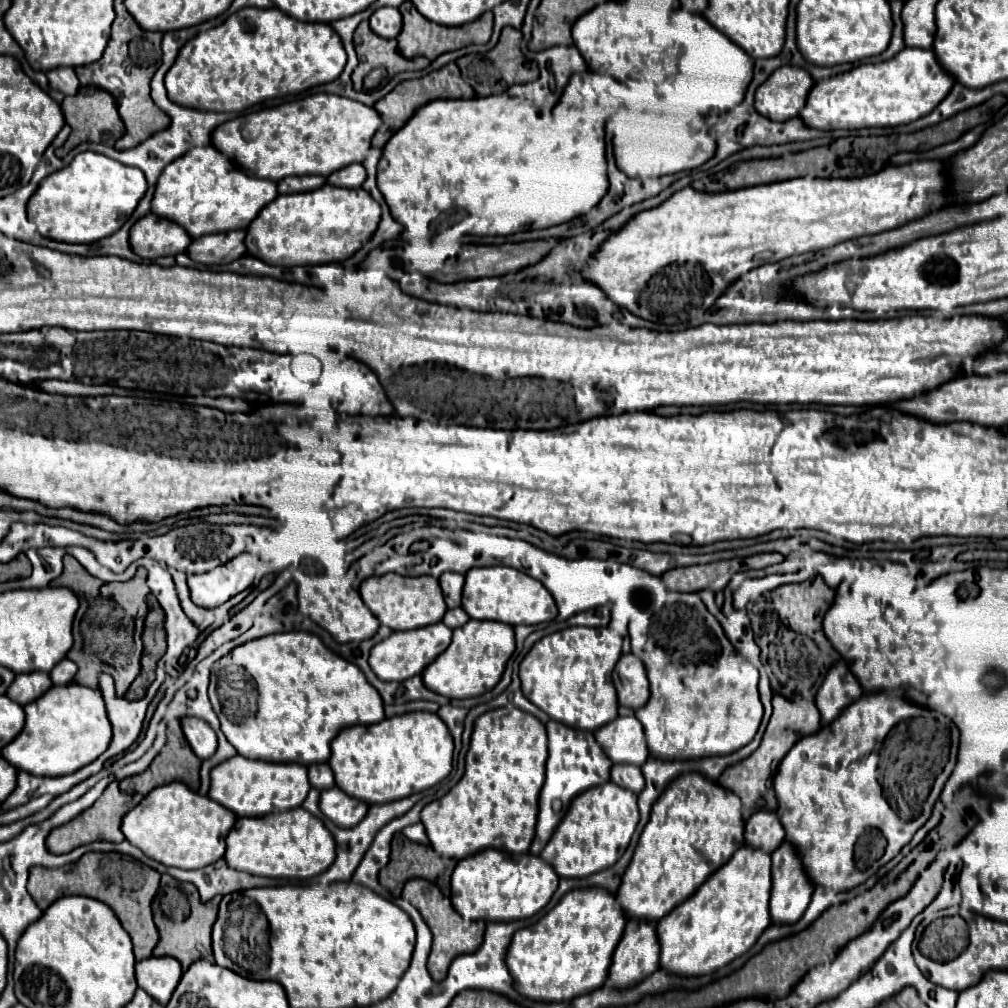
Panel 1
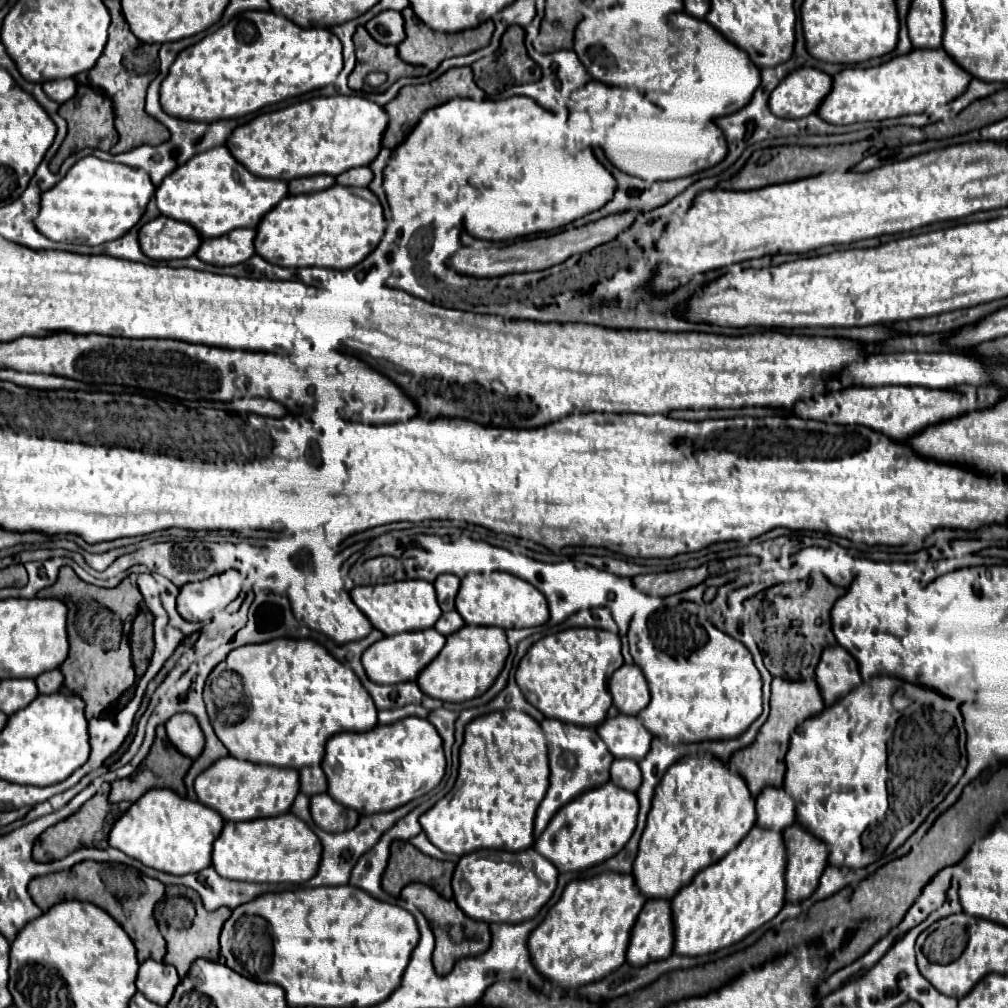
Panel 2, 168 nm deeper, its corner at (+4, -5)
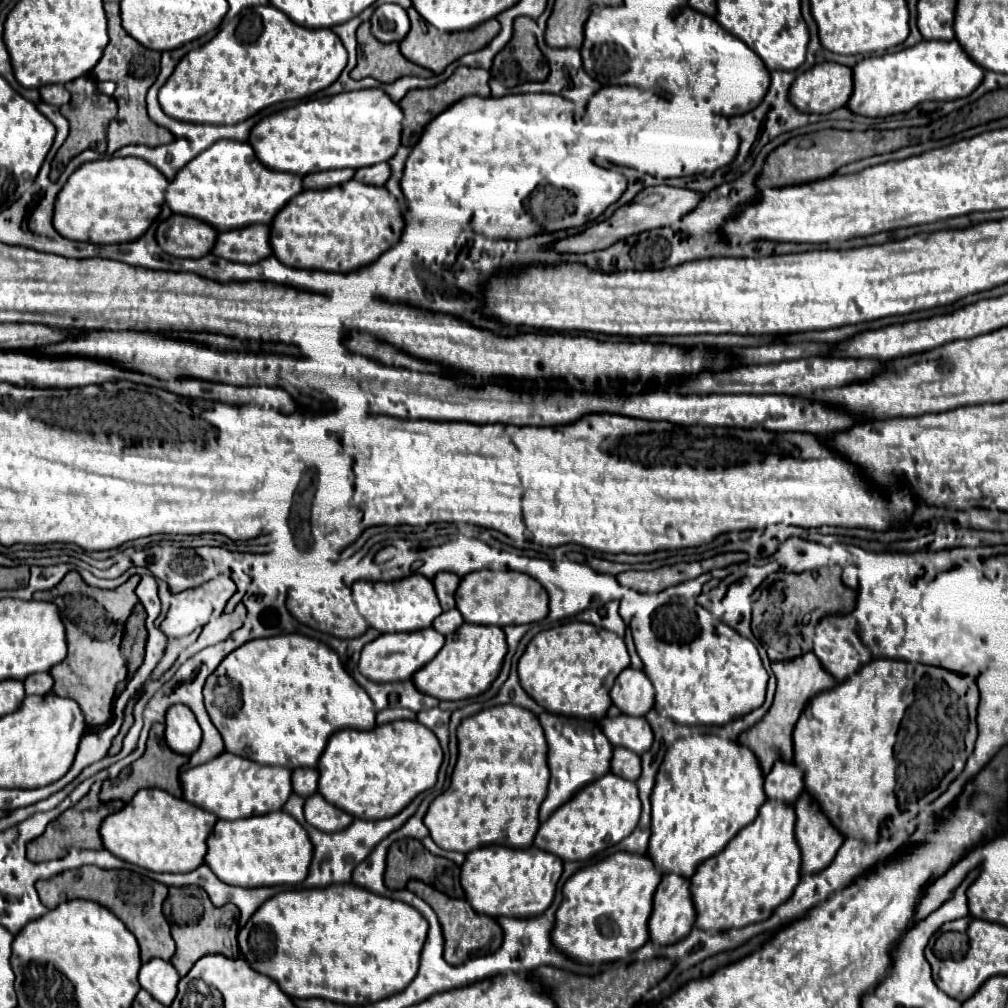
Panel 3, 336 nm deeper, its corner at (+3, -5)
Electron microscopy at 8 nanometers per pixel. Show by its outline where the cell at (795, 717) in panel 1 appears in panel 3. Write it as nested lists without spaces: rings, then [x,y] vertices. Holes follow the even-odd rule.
[[[807,653],[803,657],[797,657],[793,661],[783,661],[783,663],[773,663],[771,665],[775,677],[777,677],[777,693],[775,693],[775,701],[771,705],[771,709],[767,711],[767,715],[749,731],[739,735],[739,745],[745,745],[747,749],[753,751],[753,755],[757,757],[763,775],[767,775],[773,767],[775,761],[783,759],[783,755],[791,755],[793,757],[793,741],[791,741],[791,733],[793,727],[801,715],[801,711],[805,709],[807,701],[813,699],[815,695],[829,691],[835,687],[835,679],[823,671],[823,667],[819,665],[817,657],[813,653]]]

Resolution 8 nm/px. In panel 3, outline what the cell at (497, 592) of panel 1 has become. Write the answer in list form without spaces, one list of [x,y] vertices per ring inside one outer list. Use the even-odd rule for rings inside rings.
[[[473,571],[467,573],[461,579],[459,591],[455,593],[455,601],[457,601],[457,609],[461,611],[463,619],[467,623],[475,623],[475,625],[497,625],[497,627],[507,627],[507,625],[527,625],[527,623],[537,623],[541,619],[547,617],[547,605],[549,605],[549,597],[547,591],[529,575],[519,573],[519,571]]]

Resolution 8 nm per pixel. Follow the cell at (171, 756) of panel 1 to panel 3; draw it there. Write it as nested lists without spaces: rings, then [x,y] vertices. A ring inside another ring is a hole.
[[[155,723],[149,731],[149,739],[147,739],[147,749],[143,753],[143,757],[139,757],[131,767],[129,767],[129,775],[125,775],[123,779],[119,777],[113,787],[111,787],[111,799],[121,799],[121,801],[129,801],[139,789],[145,787],[157,787],[163,791],[169,791],[173,797],[181,797],[181,785],[179,785],[179,769],[189,761],[189,757],[179,755],[175,751],[171,751],[165,743],[165,727],[161,723]]]

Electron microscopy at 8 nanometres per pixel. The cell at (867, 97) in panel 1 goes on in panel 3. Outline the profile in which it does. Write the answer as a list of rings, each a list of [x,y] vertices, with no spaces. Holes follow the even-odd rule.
[[[919,41],[917,45],[891,53],[885,57],[863,59],[853,67],[853,93],[847,101],[847,109],[865,117],[885,117],[893,113],[905,113],[923,101],[953,101],[971,95],[983,79],[983,69],[975,65],[957,41]]]

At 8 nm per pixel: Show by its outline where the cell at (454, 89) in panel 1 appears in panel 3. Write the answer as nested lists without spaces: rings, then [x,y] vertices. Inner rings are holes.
[[[459,67],[455,69],[455,73],[441,85],[435,85],[435,87],[429,87],[429,89],[413,89],[409,91],[401,101],[399,101],[399,107],[403,111],[403,139],[401,139],[401,145],[405,147],[413,147],[419,137],[421,137],[421,131],[423,127],[433,119],[437,117],[441,111],[445,111],[449,105],[453,105],[455,101],[459,101],[461,97],[467,97],[467,95],[479,95],[479,97],[489,97],[489,73],[485,69],[471,69],[471,67]]]

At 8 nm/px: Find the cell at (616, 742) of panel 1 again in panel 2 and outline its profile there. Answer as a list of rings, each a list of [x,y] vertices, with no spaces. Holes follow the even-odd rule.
[[[608,717],[602,725],[596,727],[596,731],[616,759],[642,761],[650,749],[652,735],[636,717]]]

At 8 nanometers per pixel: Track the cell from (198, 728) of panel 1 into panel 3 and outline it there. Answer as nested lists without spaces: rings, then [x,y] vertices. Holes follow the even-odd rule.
[[[173,705],[165,719],[165,741],[181,755],[191,755],[201,743],[201,727],[193,711],[185,705]]]

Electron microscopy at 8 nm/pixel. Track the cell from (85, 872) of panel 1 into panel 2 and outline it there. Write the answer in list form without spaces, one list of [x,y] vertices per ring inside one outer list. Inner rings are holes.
[[[82,861],[68,871],[56,873],[56,879],[54,879],[54,873],[50,873],[46,877],[32,879],[28,885],[28,891],[34,899],[34,903],[42,911],[48,911],[54,903],[64,901],[64,899],[60,899],[60,887],[62,887],[62,895],[66,895],[66,899],[88,901],[88,903],[102,907],[106,913],[110,913],[134,941],[140,963],[144,963],[146,959],[154,959],[154,961],[164,959],[166,941],[160,935],[158,923],[154,919],[154,907],[164,897],[164,885],[158,879],[150,879],[144,873],[140,875],[138,869],[132,869],[126,865],[98,863],[98,861]]]

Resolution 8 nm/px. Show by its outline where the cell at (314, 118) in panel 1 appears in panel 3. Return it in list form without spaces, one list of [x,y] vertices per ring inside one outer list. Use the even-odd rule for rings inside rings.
[[[381,89],[345,91],[265,117],[251,129],[247,143],[271,171],[307,175],[327,169],[359,169],[389,161],[395,155],[401,139],[401,119],[399,105]]]

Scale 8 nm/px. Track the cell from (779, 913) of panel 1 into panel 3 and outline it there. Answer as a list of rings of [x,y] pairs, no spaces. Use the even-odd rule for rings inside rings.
[[[803,791],[793,807],[797,813],[795,839],[801,849],[801,875],[819,873],[829,867],[843,837],[831,827],[827,817],[823,817],[823,811],[811,801],[809,793]]]

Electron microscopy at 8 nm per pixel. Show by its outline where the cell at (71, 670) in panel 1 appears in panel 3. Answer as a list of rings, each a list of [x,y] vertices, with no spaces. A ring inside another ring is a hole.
[[[35,673],[25,679],[25,693],[27,695],[47,695],[53,689],[53,679],[49,673]]]

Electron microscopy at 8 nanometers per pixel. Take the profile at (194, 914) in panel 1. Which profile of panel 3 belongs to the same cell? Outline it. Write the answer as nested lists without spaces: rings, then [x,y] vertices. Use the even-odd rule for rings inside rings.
[[[169,887],[169,895],[165,903],[171,903],[171,911],[167,911],[167,921],[171,925],[171,937],[177,943],[177,951],[171,957],[171,965],[177,969],[177,973],[183,977],[193,967],[193,963],[209,953],[219,953],[231,959],[237,959],[237,929],[239,929],[239,909],[231,903],[223,907],[215,907],[207,893],[197,887]]]

